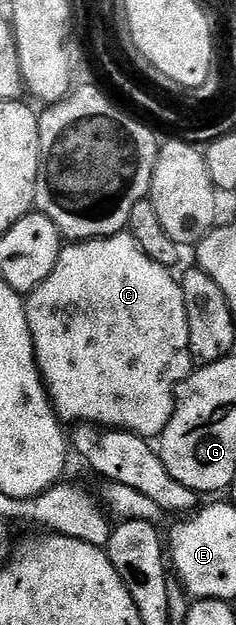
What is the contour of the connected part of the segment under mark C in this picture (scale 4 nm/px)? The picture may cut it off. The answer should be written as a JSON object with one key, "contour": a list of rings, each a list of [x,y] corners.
{"contour":[[[128,231],[116,236],[102,236],[96,240],[73,242],[62,247],[53,273],[33,292],[28,293],[25,301],[27,322],[31,326],[31,338],[37,355],[37,365],[45,379],[45,389],[49,391],[49,401],[57,412],[58,420],[69,426],[96,424],[102,428],[115,428],[122,432],[134,432],[146,438],[160,437],[177,405],[177,387],[190,372],[194,371],[193,355],[189,349],[189,327],[187,326],[187,306],[183,302],[183,290],[178,277],[170,269],[159,266],[140,246],[134,242]]]}

